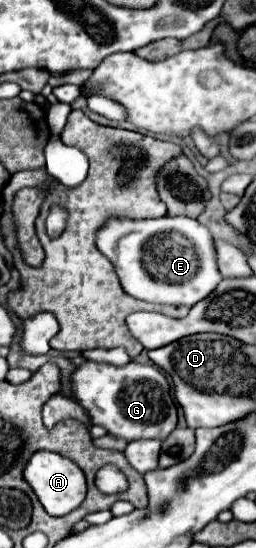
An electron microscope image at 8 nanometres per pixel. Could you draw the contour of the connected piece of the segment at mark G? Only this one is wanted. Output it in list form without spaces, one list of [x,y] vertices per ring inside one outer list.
[[[87,360],[71,374],[71,396],[85,410],[91,426],[103,426],[107,434],[123,438],[125,442],[143,440],[143,438],[165,440],[177,426],[177,408],[171,400],[167,378],[153,364],[137,364],[131,360],[125,366],[113,366],[105,362]]]

